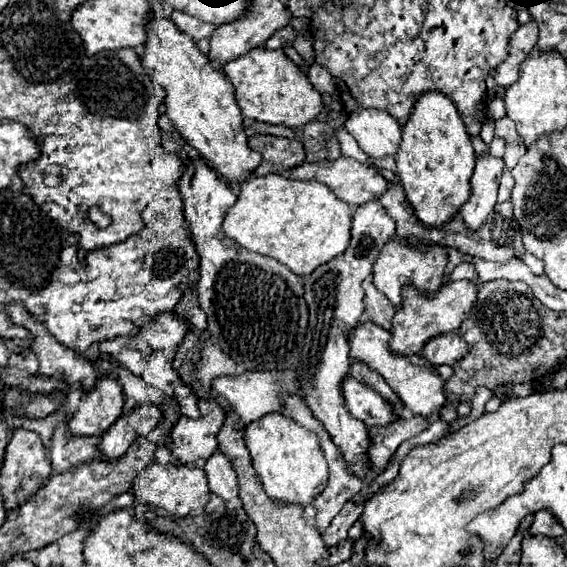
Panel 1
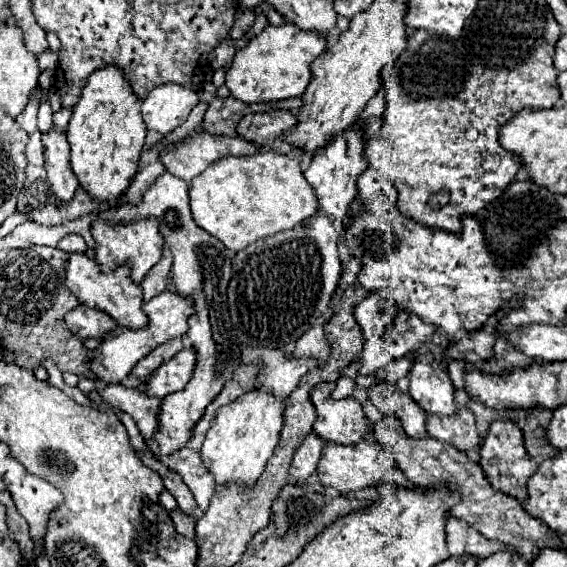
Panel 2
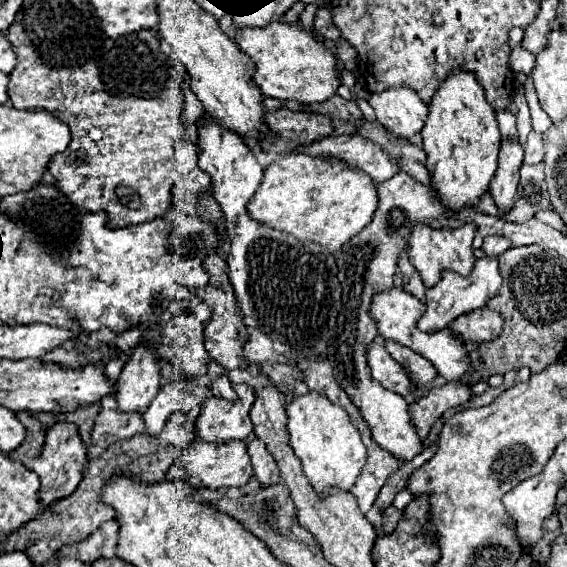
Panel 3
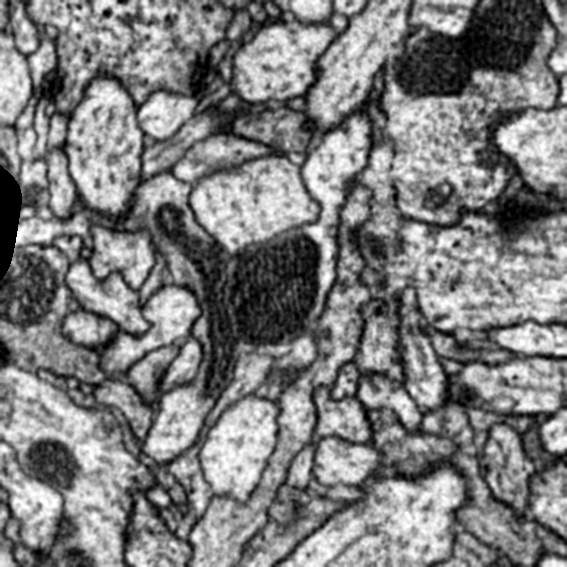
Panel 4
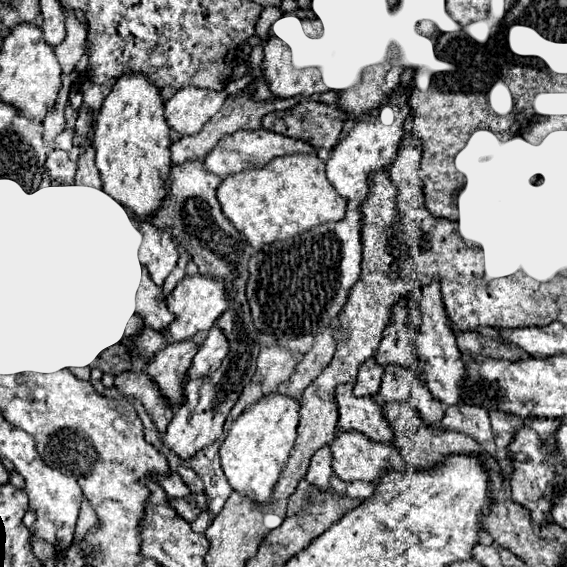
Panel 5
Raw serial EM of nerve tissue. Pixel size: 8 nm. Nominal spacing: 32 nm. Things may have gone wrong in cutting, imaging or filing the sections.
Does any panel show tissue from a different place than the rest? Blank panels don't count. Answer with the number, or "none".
none

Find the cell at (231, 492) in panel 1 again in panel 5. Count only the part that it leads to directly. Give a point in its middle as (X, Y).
(321, 470)

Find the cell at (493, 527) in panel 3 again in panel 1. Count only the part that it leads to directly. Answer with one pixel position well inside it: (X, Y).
(418, 529)

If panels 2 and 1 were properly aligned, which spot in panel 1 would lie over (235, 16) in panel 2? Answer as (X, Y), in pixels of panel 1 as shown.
(312, 41)

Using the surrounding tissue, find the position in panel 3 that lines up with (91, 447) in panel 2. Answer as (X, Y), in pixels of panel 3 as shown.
(475, 447)

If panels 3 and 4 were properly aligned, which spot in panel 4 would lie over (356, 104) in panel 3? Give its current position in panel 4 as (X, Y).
(210, 104)

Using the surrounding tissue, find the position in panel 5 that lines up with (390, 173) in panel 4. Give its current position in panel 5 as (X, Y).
(418, 171)

